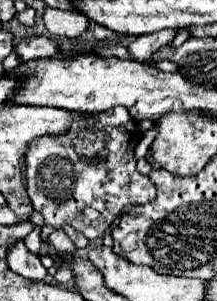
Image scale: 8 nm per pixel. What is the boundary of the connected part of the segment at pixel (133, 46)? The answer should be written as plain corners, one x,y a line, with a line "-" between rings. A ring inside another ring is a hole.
163,30
163,32
153,32
153,34
147,34
147,36
137,36
129,44
129,52
135,56
135,60
147,62
157,52
157,48
163,48
171,40
173,40
173,30

